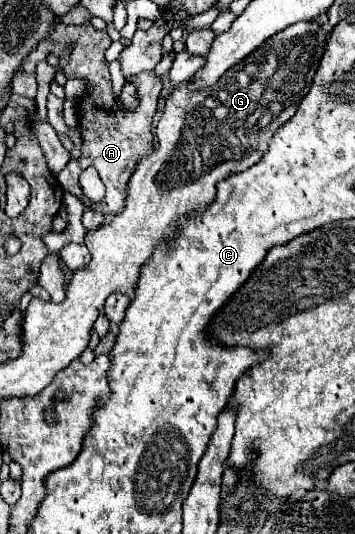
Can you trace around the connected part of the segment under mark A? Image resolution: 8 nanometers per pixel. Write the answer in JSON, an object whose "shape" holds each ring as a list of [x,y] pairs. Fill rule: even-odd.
{"shape":[[[57,21],[51,29],[51,35],[41,41],[41,45],[37,49],[33,49],[33,53],[29,53],[29,57],[47,57],[49,53],[57,53],[61,55],[61,51],[65,49],[65,39],[75,39],[75,49],[71,51],[71,61],[63,67],[67,79],[81,79],[87,83],[87,91],[85,95],[77,101],[77,115],[79,115],[79,127],[83,133],[83,143],[81,143],[81,159],[79,161],[69,161],[65,165],[65,169],[57,175],[57,181],[61,183],[61,187],[69,193],[73,193],[77,199],[81,199],[81,203],[93,211],[101,211],[103,215],[117,215],[121,213],[123,205],[125,205],[125,187],[129,177],[133,175],[133,171],[137,169],[137,163],[149,155],[153,151],[153,135],[151,135],[151,121],[157,109],[157,99],[161,93],[161,77],[155,75],[153,71],[149,73],[139,73],[137,77],[129,77],[127,81],[135,85],[137,89],[137,97],[139,97],[139,105],[135,109],[125,109],[119,95],[115,95],[113,87],[111,87],[111,77],[109,77],[109,69],[107,69],[107,61],[105,61],[105,53],[107,47],[111,45],[111,39],[107,39],[107,35],[97,35],[95,27],[89,25],[65,25],[61,21]],[[87,167],[95,167],[99,171],[101,181],[107,187],[105,197],[99,203],[89,201],[79,183],[77,177],[83,169]]]}

